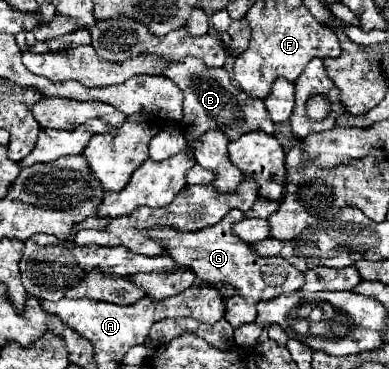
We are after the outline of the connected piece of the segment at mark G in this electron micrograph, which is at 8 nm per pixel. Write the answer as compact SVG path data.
M233 209L221 219L221 223L213 227L205 227L201 231L179 231L177 227L149 227L147 235L163 245L163 249L183 267L191 267L195 275L211 285L231 285L237 295L225 297L225 319L237 327L241 323L251 323L257 317L257 303L283 295L293 293L303 285L303 273L299 273L289 261L281 257L261 259L251 249L249 243L237 239L231 231L235 221L241 221L245 213Z

